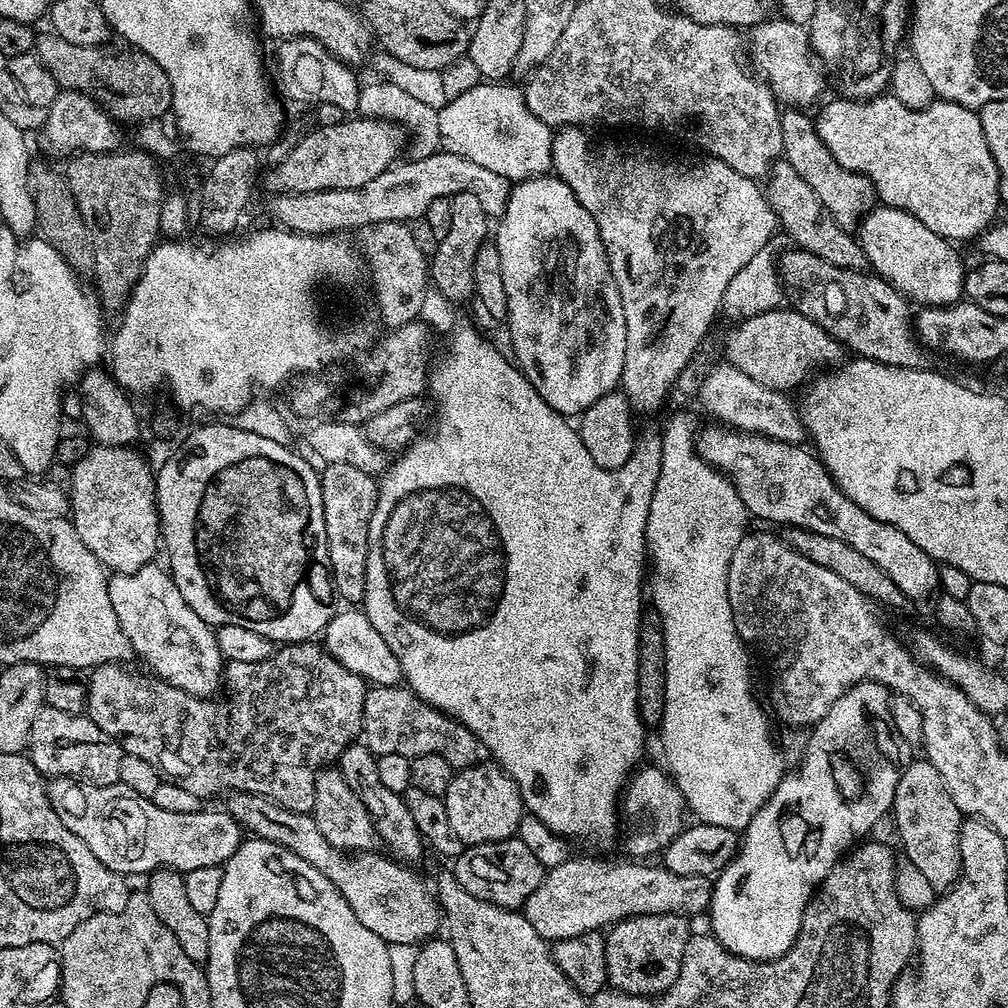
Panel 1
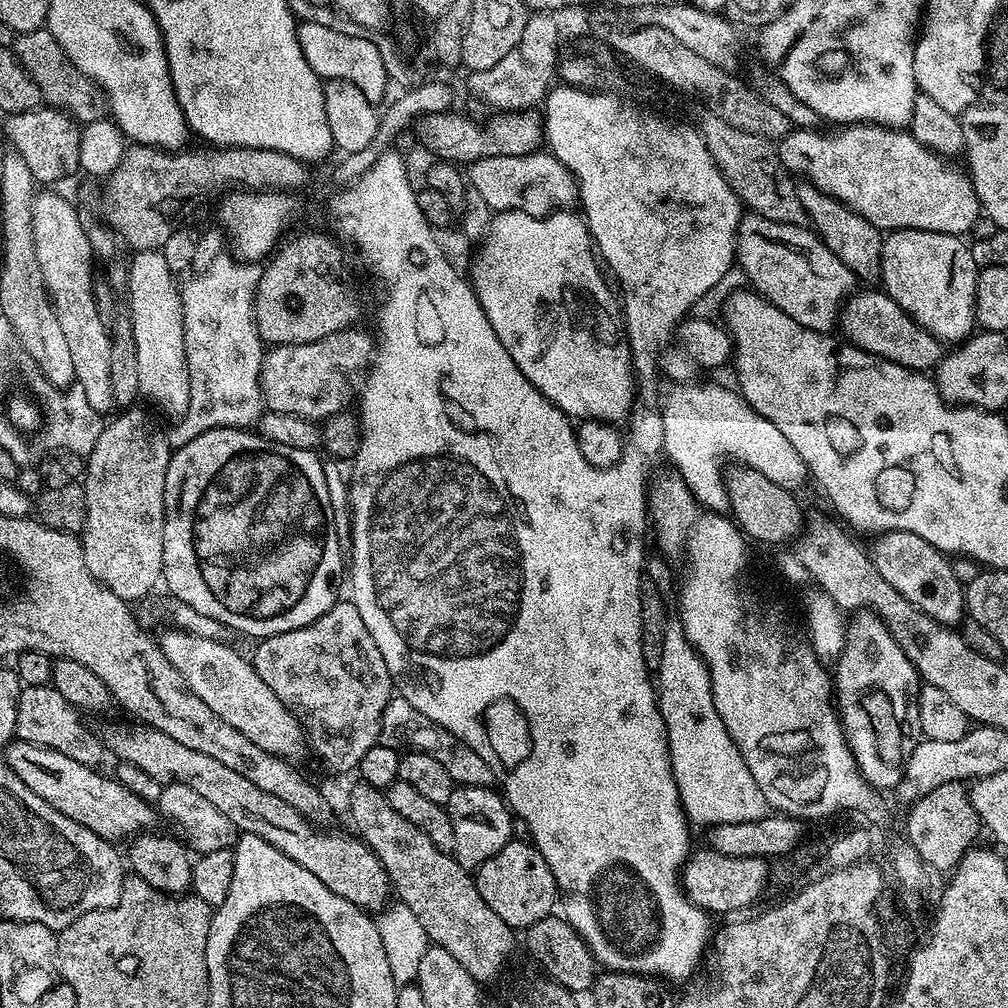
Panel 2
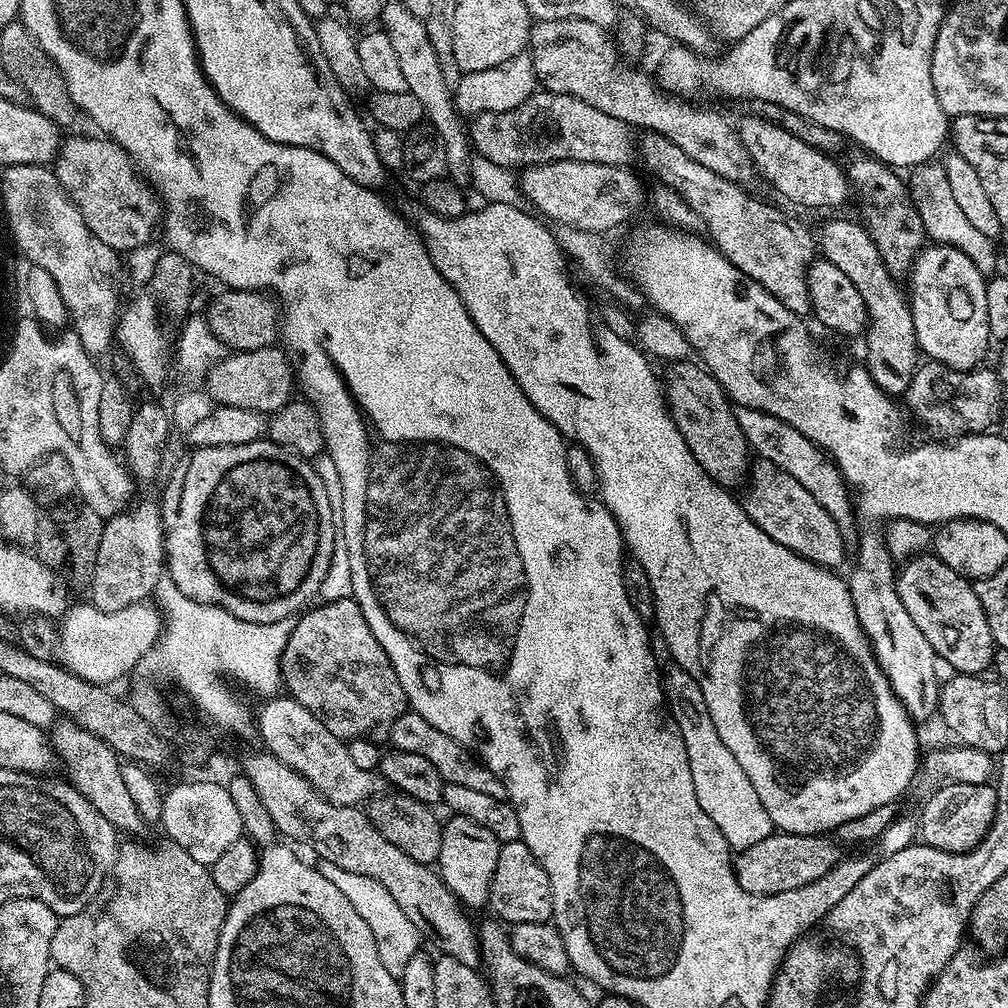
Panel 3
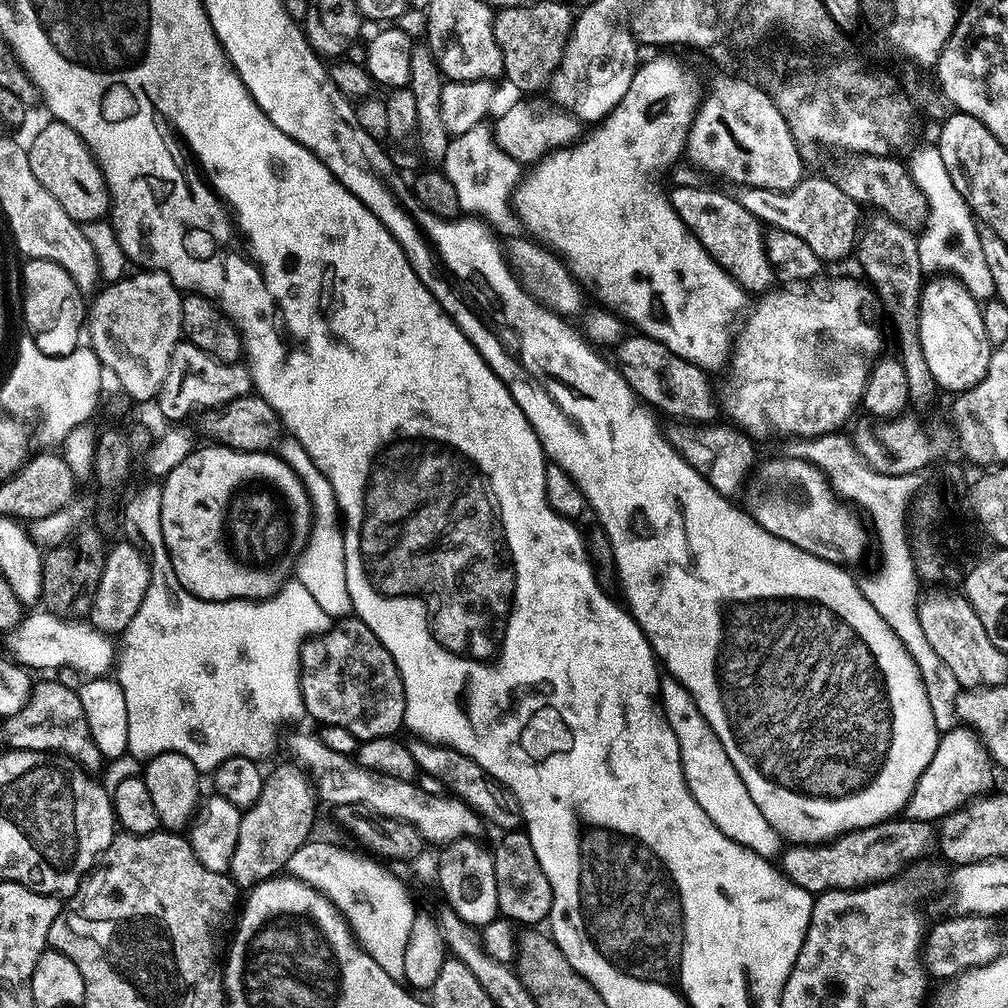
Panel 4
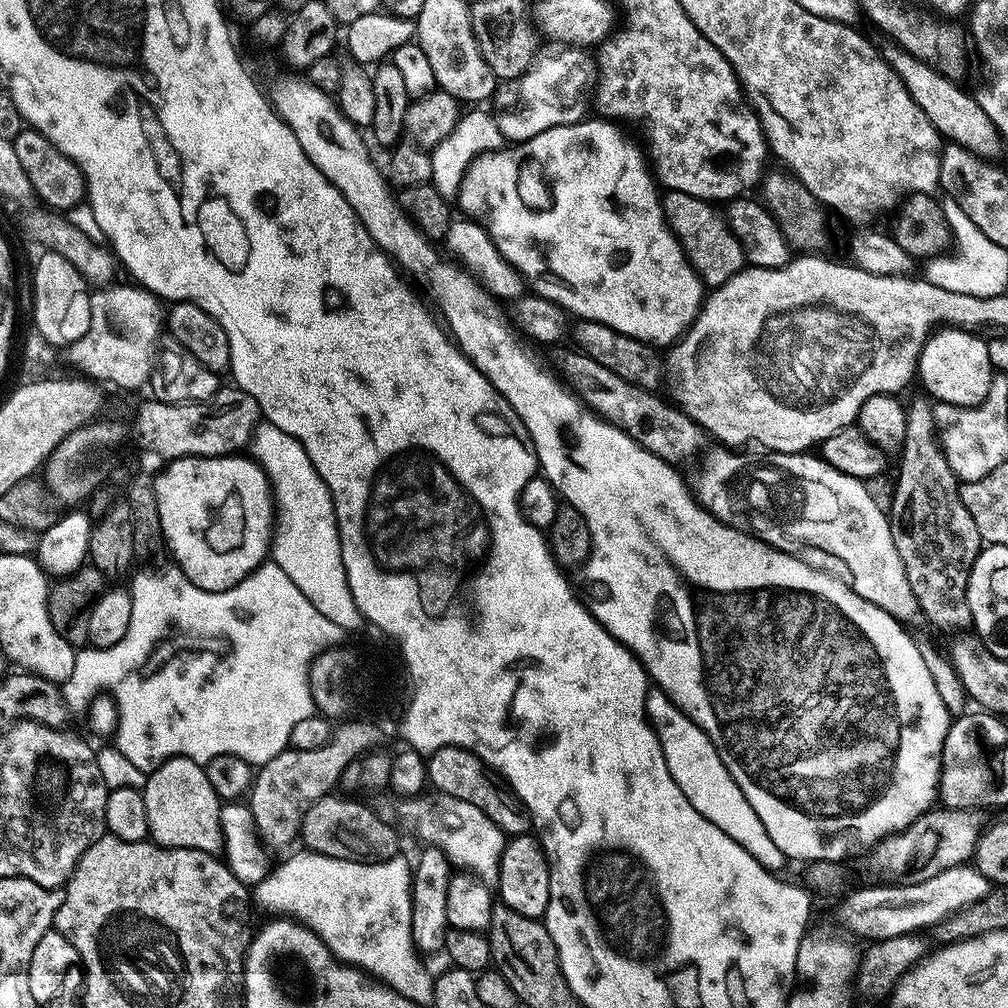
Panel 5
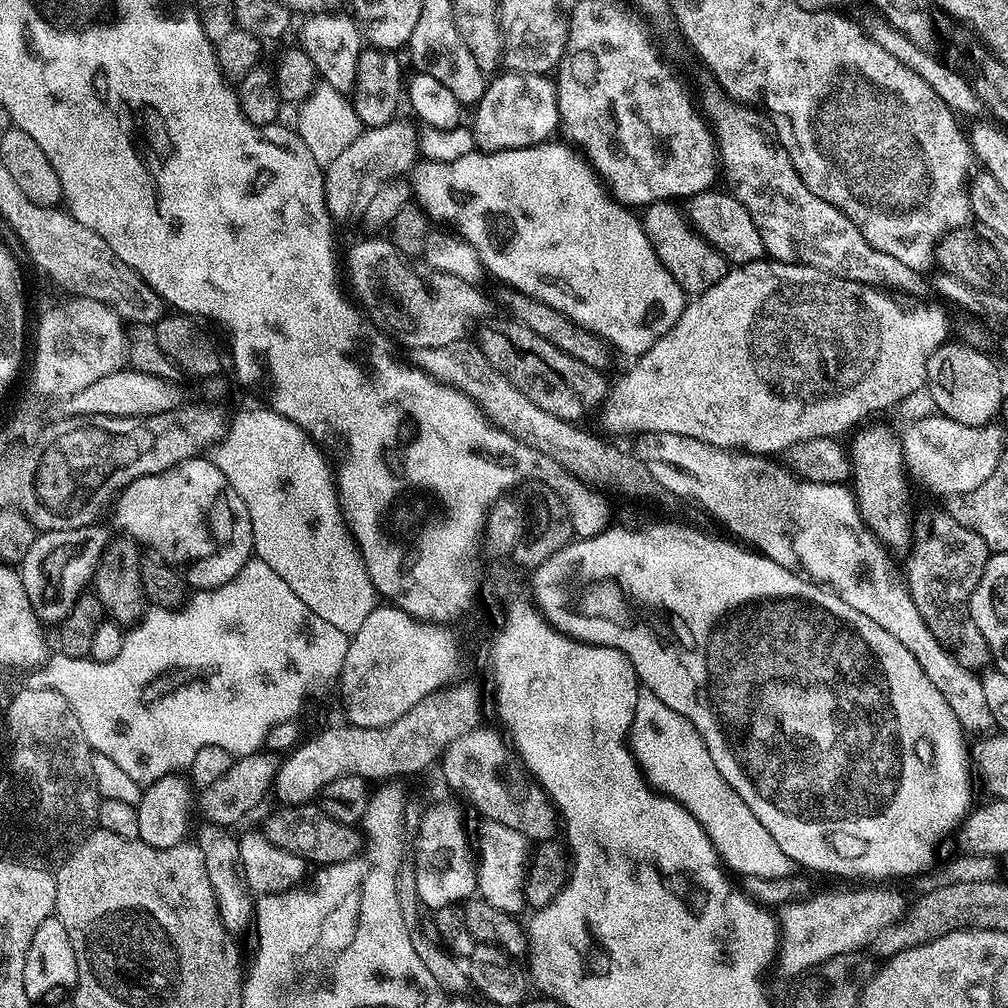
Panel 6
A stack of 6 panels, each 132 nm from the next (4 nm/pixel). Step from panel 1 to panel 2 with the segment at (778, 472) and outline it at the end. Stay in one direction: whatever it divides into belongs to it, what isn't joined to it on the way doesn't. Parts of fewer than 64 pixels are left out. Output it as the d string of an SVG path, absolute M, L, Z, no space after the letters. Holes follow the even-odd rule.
M886 532L875 537L870 547L870 555L878 574L906 598L918 610L940 624L956 626L965 619L965 585L960 584L956 572L952 569L953 561L945 553L938 551L926 538L909 532Z

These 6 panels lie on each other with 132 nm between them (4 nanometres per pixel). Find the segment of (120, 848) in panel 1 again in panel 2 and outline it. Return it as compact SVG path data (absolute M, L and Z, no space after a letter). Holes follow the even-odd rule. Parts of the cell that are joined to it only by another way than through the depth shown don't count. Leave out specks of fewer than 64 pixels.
M13 739L7 745L6 752L8 765L14 774L18 774L18 778L22 778L22 782L26 782L26 786L38 794L38 798L50 802L50 806L66 814L66 818L82 822L82 826L94 830L94 834L104 840L121 842L135 838L147 833L151 829L148 827L158 819L157 809L130 794L130 790L126 790L126 786L122 786L119 780L111 775L103 776L96 768L74 762L74 758L66 758L66 754L58 754L58 750Z

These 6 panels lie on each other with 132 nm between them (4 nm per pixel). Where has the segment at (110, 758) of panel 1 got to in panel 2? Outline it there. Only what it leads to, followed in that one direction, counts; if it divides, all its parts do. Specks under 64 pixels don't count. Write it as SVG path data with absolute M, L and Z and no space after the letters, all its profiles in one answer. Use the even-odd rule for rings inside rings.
M48 684L24 686L21 687L18 698L15 739L58 750L58 754L66 754L66 758L74 758L74 762L96 768L106 757L106 749L103 739L97 733L95 736L84 725L83 718L85 719L70 702L66 702L66 698L62 698L62 694L58 694L56 688Z

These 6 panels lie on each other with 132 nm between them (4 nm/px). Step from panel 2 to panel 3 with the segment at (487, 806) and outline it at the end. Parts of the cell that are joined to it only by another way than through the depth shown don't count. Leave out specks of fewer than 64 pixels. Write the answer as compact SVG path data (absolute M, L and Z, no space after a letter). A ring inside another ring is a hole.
M453 815L452 821L443 825L442 850L436 864L442 882L456 896L465 909L484 908L488 903L490 882L494 878L494 866L498 866L501 843L485 826L470 818Z

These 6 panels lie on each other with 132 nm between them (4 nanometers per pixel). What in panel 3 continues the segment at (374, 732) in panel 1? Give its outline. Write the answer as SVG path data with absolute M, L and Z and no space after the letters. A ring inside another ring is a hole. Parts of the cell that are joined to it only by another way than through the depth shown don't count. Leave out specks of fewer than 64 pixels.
M405 710L398 718L398 722L394 722L388 740L395 750L406 750L406 754L422 754L428 758L431 765L434 766L434 770L438 770L438 774L443 778L445 784L464 786L467 789L488 794L494 799L508 800L506 786L485 764L480 763L469 749L454 742L454 738L450 738L446 734L442 734L442 730L430 726L430 722L426 722L426 718L422 718L417 712Z

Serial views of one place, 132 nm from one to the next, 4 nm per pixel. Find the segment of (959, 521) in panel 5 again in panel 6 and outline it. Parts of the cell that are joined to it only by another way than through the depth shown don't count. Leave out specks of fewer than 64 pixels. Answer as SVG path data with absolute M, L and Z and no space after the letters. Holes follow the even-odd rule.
M943 507L932 508L929 512L917 511L915 513L911 547L906 554L908 557L908 576L906 575L908 592L918 608L918 613L925 619L926 626L937 636L938 642L952 653L958 663L973 670L987 669L994 660L992 645L988 643L982 630L978 630L968 609L970 598L986 570L989 555L990 549L986 546L984 539L976 533L976 529L962 526Z

